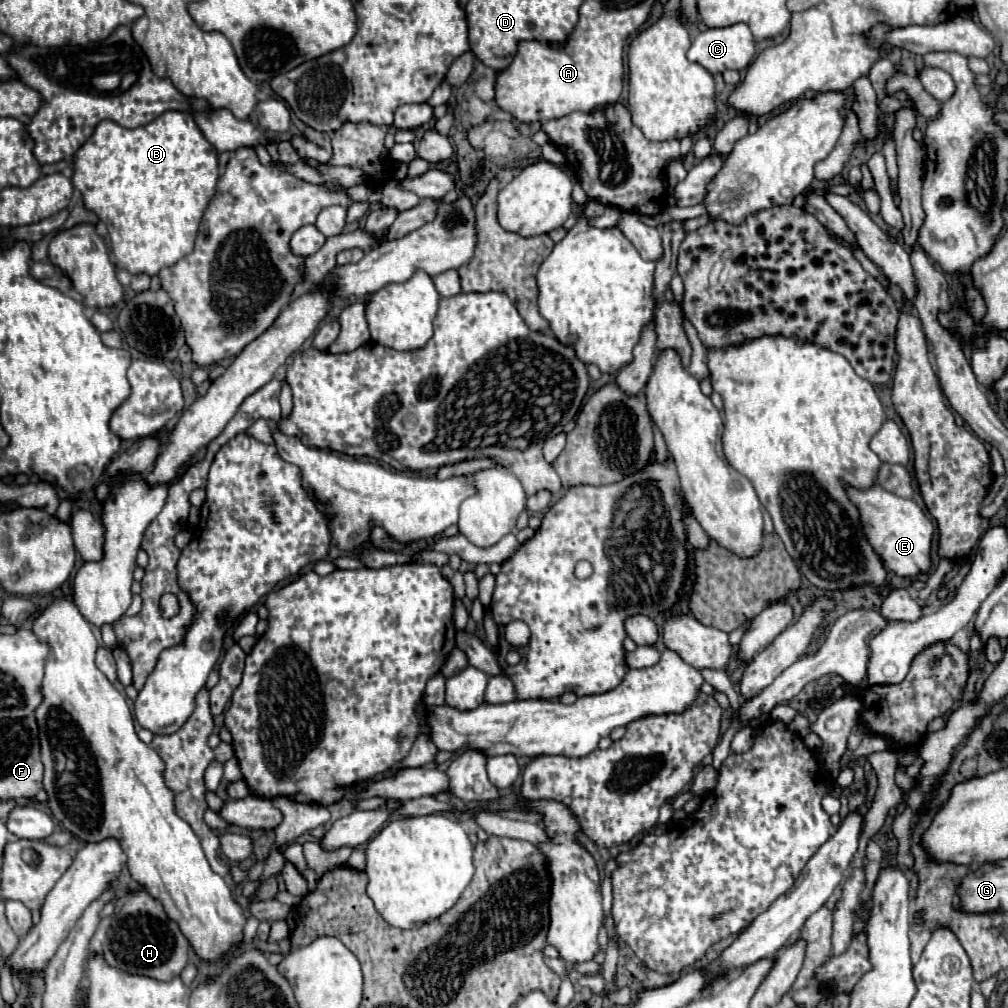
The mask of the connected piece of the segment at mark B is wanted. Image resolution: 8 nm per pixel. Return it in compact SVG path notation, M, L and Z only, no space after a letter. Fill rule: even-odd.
M166 111L152 123L136 129L124 129L114 121L100 121L92 137L76 151L72 183L82 193L86 209L96 213L108 227L116 267L152 277L194 249L202 213L218 183L218 153L186 111Z

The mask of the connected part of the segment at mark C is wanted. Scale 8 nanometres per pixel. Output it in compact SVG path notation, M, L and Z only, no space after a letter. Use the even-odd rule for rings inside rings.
M730 25L706 29L696 35L688 49L688 59L702 65L708 73L718 75L728 69L746 69L754 57L754 39L748 25Z

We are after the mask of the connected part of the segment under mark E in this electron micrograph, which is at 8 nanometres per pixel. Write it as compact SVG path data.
M874 485L866 491L848 489L848 497L860 509L864 533L868 533L868 541L872 541L872 547L876 549L876 553L880 553L886 569L894 571L898 577L910 579L932 569L930 551L936 527L932 519L926 517L924 511L912 499L896 497L880 485Z

